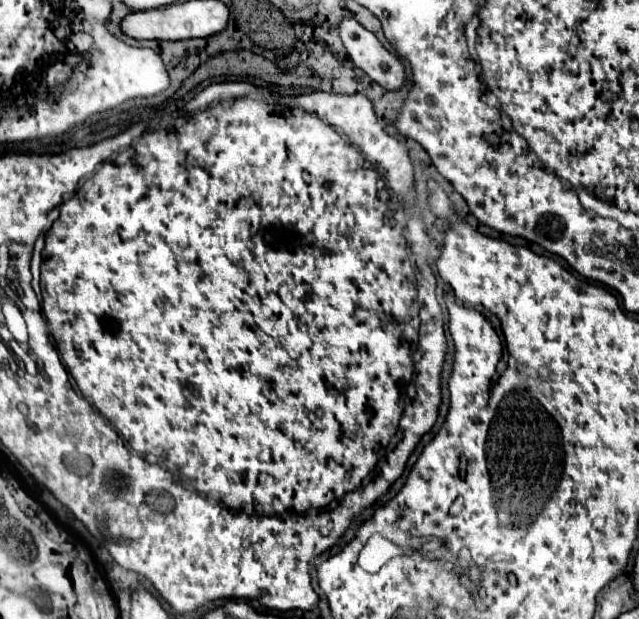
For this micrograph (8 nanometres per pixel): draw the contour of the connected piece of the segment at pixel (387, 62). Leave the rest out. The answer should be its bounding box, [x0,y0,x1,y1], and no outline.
[338,17,404,89]

